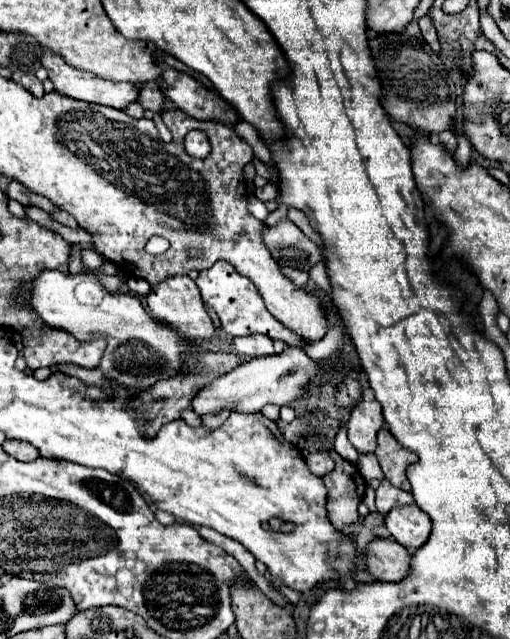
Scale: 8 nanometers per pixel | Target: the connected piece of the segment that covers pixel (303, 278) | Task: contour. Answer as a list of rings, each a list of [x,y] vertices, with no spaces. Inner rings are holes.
[[[282,268],[282,274],[284,274],[286,278],[290,278],[290,280],[294,282],[294,286],[298,286],[298,288],[308,282],[308,274],[302,272],[302,270],[286,270],[286,268]]]

